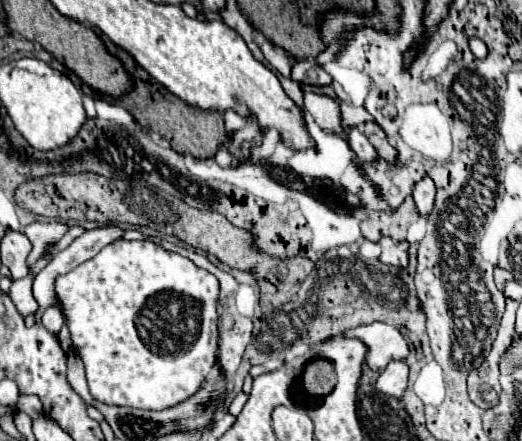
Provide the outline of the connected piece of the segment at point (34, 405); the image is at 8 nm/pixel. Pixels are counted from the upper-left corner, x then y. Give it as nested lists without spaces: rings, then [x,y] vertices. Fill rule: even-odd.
[[[21,395],[21,397],[19,397],[19,403],[17,403],[17,409],[25,411],[25,413],[27,413],[29,417],[33,417],[33,419],[37,419],[37,417],[43,413],[41,401],[39,401],[37,397],[33,397],[33,395]]]

